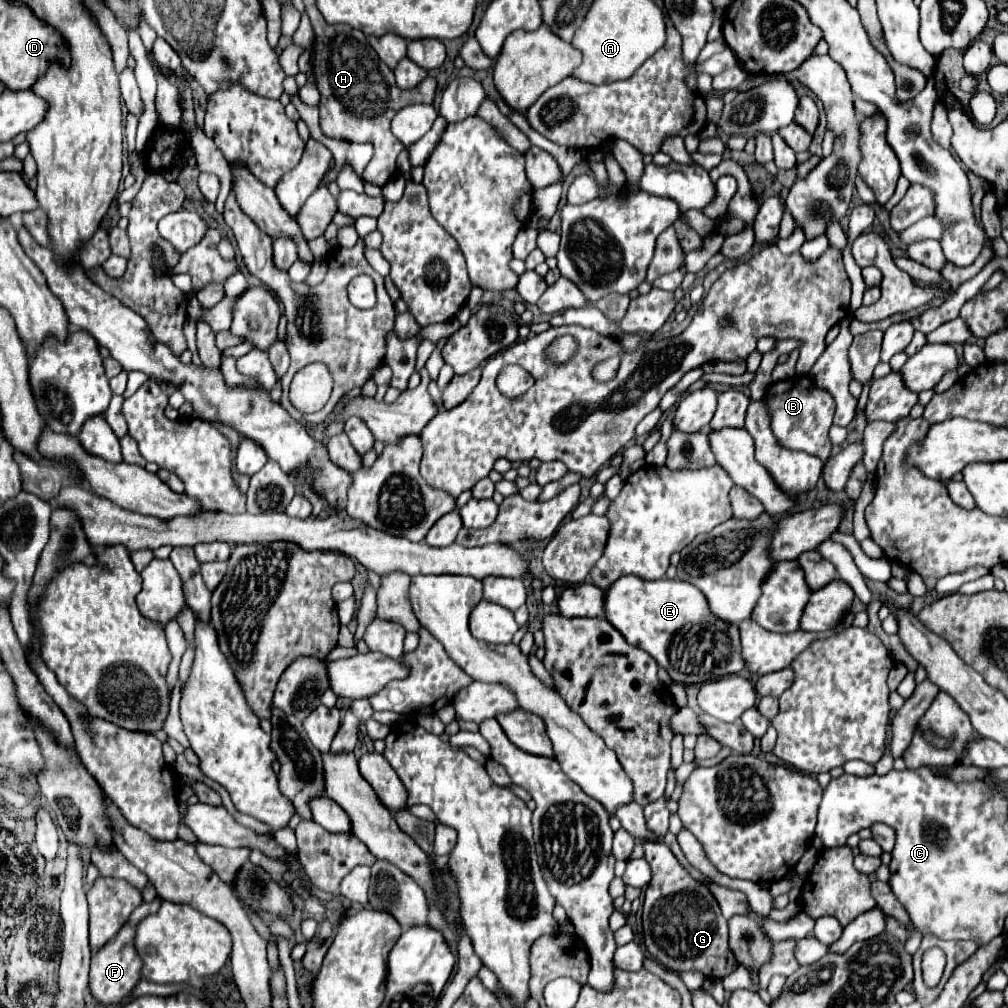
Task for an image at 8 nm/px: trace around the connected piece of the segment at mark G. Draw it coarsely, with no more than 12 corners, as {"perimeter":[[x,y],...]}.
{"perimeter":[[664,842],[642,916],[648,954],[670,970],[724,978],[738,966],[704,884]]}

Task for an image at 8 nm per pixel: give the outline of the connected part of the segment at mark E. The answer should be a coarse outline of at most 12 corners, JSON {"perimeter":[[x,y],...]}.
{"perimeter":[[622,576],[608,622],[678,684],[740,674],[738,624],[682,580]]}

